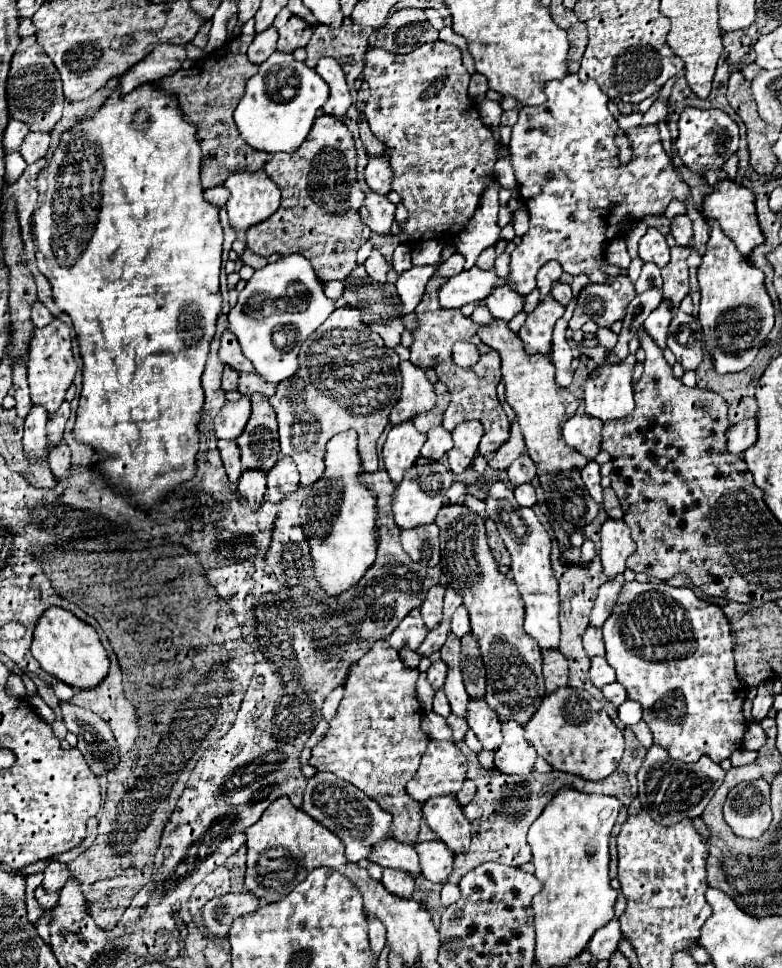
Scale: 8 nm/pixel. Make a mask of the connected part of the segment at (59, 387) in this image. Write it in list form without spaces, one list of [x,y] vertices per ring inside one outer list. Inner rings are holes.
[[[57,317],[49,325],[35,329],[35,335],[31,337],[31,351],[27,351],[27,357],[27,381],[31,389],[31,401],[45,405],[49,415],[53,415],[63,403],[65,391],[77,371],[77,363],[71,353],[71,329]]]

